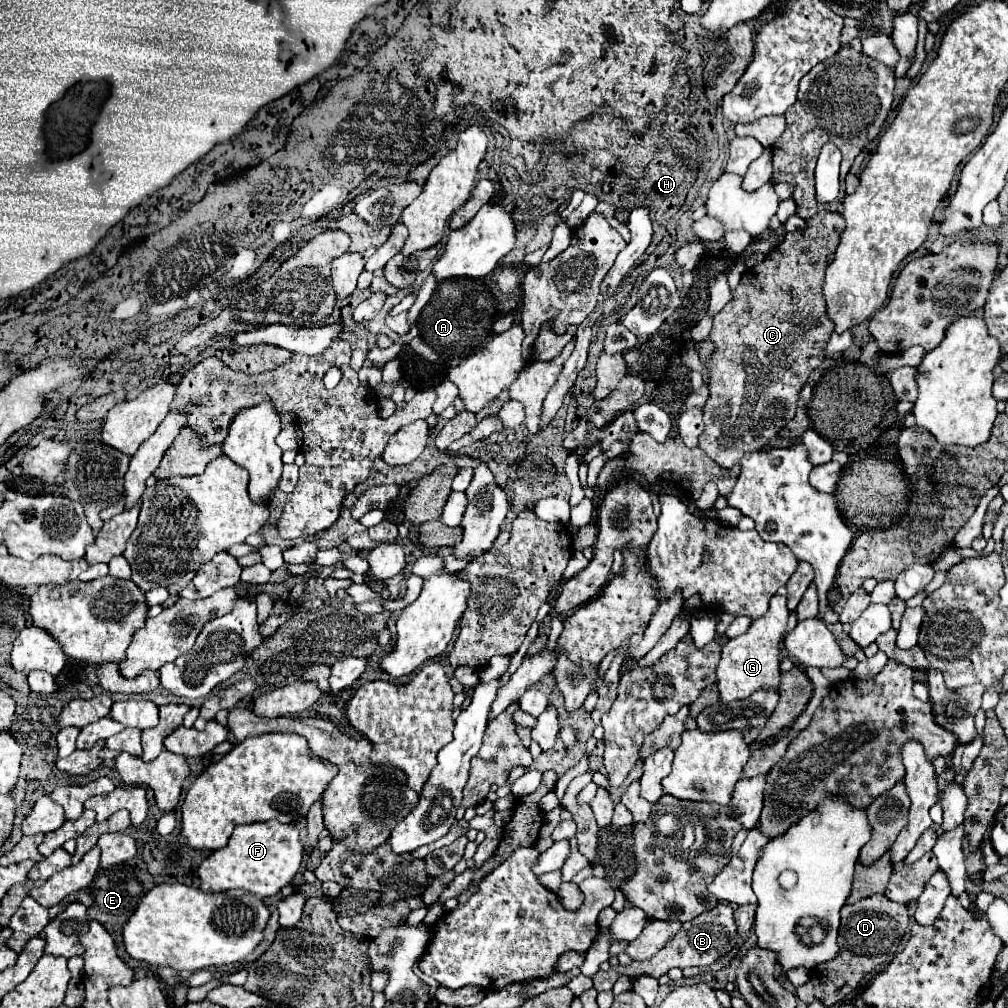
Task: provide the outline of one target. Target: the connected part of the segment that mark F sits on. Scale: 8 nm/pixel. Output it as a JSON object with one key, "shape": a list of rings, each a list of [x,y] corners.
{"shape":[[[266,820],[266,822],[254,822],[254,824],[242,824],[234,830],[230,842],[226,848],[220,848],[212,852],[198,868],[198,876],[202,884],[210,888],[210,892],[226,892],[230,888],[244,888],[260,898],[264,896],[276,896],[298,872],[300,862],[304,854],[304,844],[300,840],[300,832],[292,824],[282,824],[278,820]]]}

